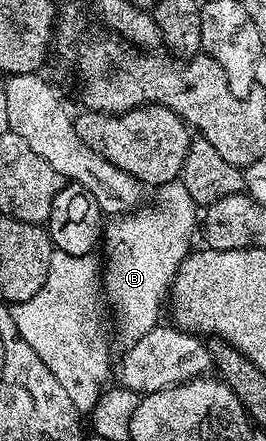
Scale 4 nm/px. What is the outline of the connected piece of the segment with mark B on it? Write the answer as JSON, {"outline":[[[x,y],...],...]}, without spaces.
{"outline":[[[181,182],[162,184],[156,192],[157,205],[154,208],[138,207],[128,214],[118,215],[110,219],[113,220],[110,224],[108,221],[103,232],[103,292],[104,295],[105,292],[109,295],[109,300],[117,311],[117,324],[129,342],[143,338],[151,329],[158,327],[157,315],[161,312],[161,295],[164,292],[166,295],[172,285],[177,268],[191,251],[189,239],[192,238],[193,231],[196,233],[199,228],[199,205],[192,200],[191,194],[187,192],[187,186]]]}

